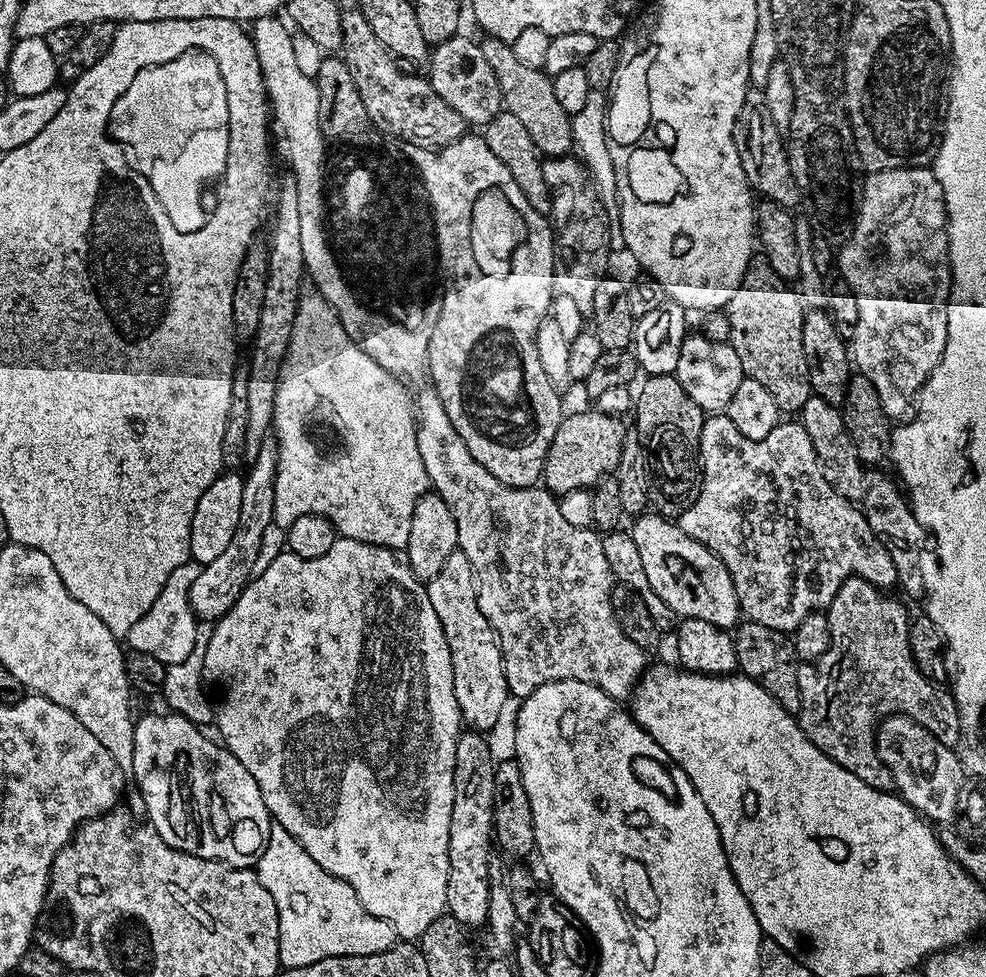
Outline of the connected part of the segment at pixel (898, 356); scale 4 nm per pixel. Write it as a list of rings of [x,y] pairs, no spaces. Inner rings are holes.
[[[926,167],[867,173],[863,177],[860,189],[860,211],[857,212],[856,222],[852,225],[852,236],[839,249],[838,266],[839,262],[839,275],[850,286],[858,302],[858,322],[850,329],[852,335],[850,356],[854,361],[855,371],[861,376],[870,378],[874,390],[878,390],[878,398],[882,398],[882,406],[886,410],[889,421],[903,421],[913,411],[914,401],[919,397],[920,388],[926,382],[926,377],[934,370],[934,366],[940,364],[942,350],[948,340],[948,295],[952,293],[952,266],[948,263],[948,215],[944,209],[942,186],[938,182],[935,171],[931,167]]]

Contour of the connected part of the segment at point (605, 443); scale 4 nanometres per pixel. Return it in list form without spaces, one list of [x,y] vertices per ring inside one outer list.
[[[599,410],[591,411],[572,412],[569,416],[567,413],[554,434],[554,442],[548,447],[542,484],[557,498],[574,490],[591,489],[611,477],[618,466],[618,458],[622,458],[625,421]]]

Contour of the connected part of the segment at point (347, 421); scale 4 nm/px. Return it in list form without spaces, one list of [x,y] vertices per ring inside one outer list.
[[[311,295],[301,299],[300,315],[295,320],[274,398],[275,527],[286,530],[300,516],[314,514],[328,517],[345,540],[407,549],[414,508],[430,488],[426,466],[418,452],[413,395],[405,381],[360,351],[346,334],[337,312],[320,295]]]

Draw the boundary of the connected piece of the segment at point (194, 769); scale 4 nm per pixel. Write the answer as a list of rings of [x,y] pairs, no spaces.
[[[144,716],[135,721],[136,729],[134,730],[134,766],[131,775],[136,776],[134,780],[135,787],[140,788],[142,798],[146,802],[146,810],[148,811],[147,819],[150,821],[152,829],[162,837],[165,842],[172,848],[177,848],[180,852],[188,852],[191,856],[198,858],[206,858],[207,860],[221,860],[223,864],[233,864],[235,868],[252,868],[256,861],[266,850],[268,839],[270,838],[270,830],[274,823],[272,816],[268,813],[266,802],[262,798],[262,790],[258,790],[258,782],[254,782],[250,770],[246,770],[246,766],[242,766],[242,762],[238,762],[238,758],[234,758],[234,754],[227,748],[221,746],[215,739],[207,740],[203,736],[203,731],[198,730],[197,725],[189,722],[179,722],[180,724],[172,724],[172,720],[168,716]]]

